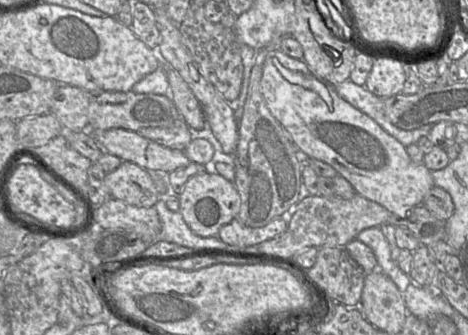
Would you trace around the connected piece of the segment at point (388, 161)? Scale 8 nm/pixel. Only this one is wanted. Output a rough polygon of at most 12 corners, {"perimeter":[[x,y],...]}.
{"perimeter":[[281,51],[267,108],[302,158],[329,164],[398,217],[432,172]]}

